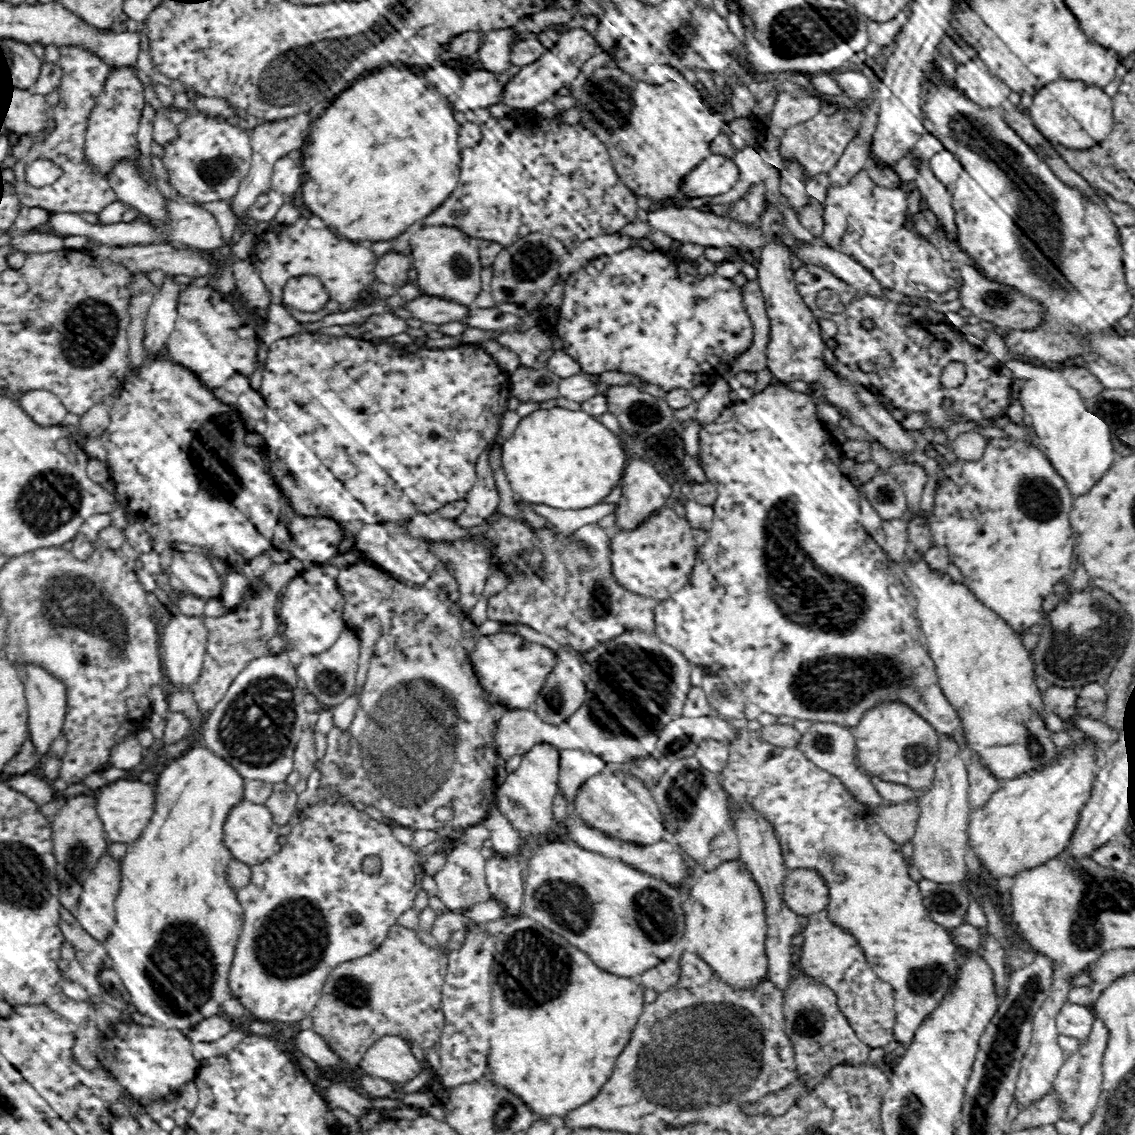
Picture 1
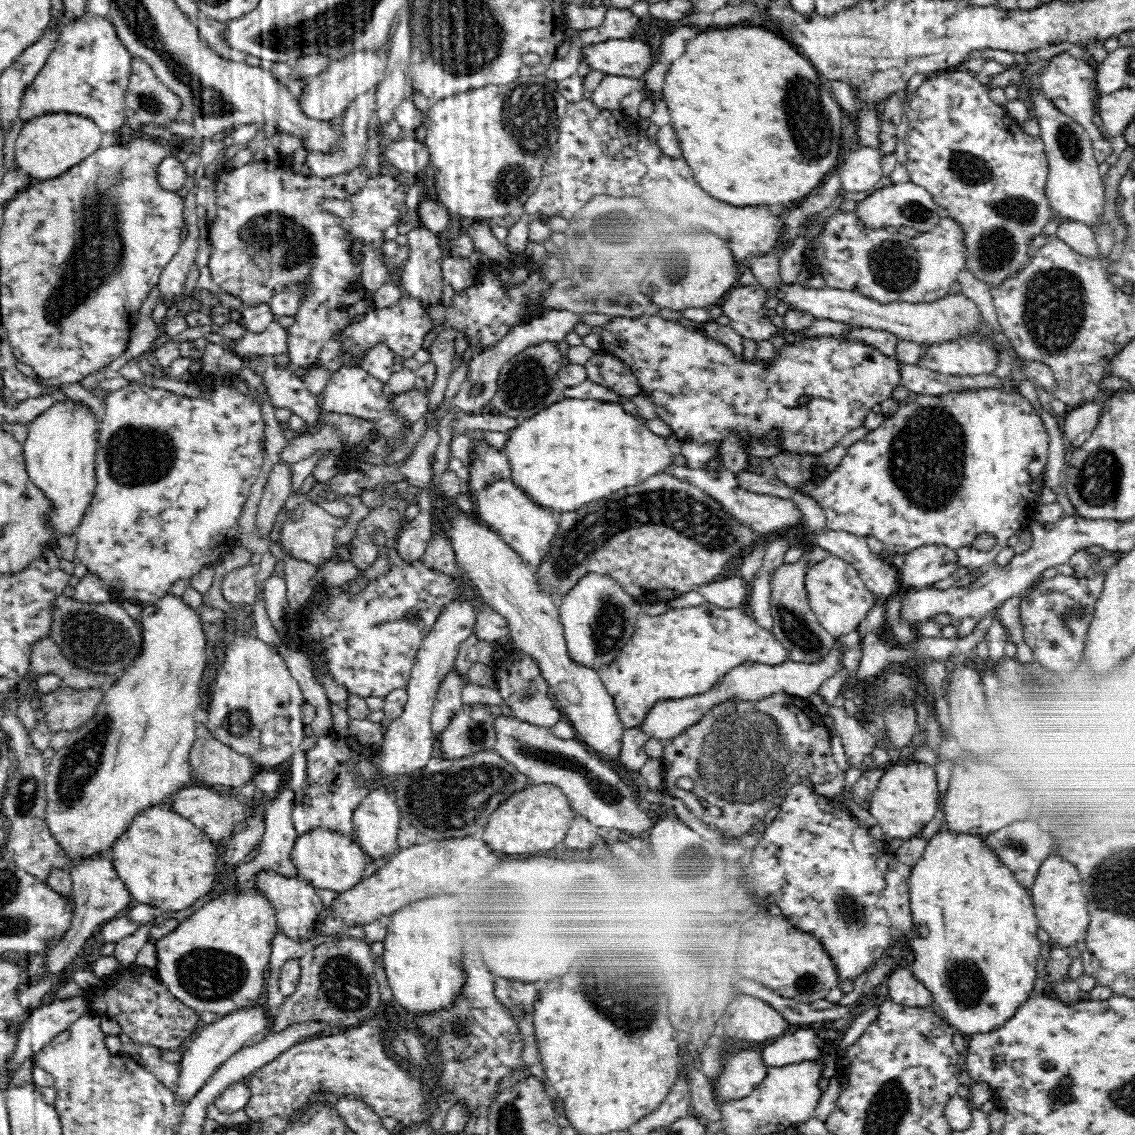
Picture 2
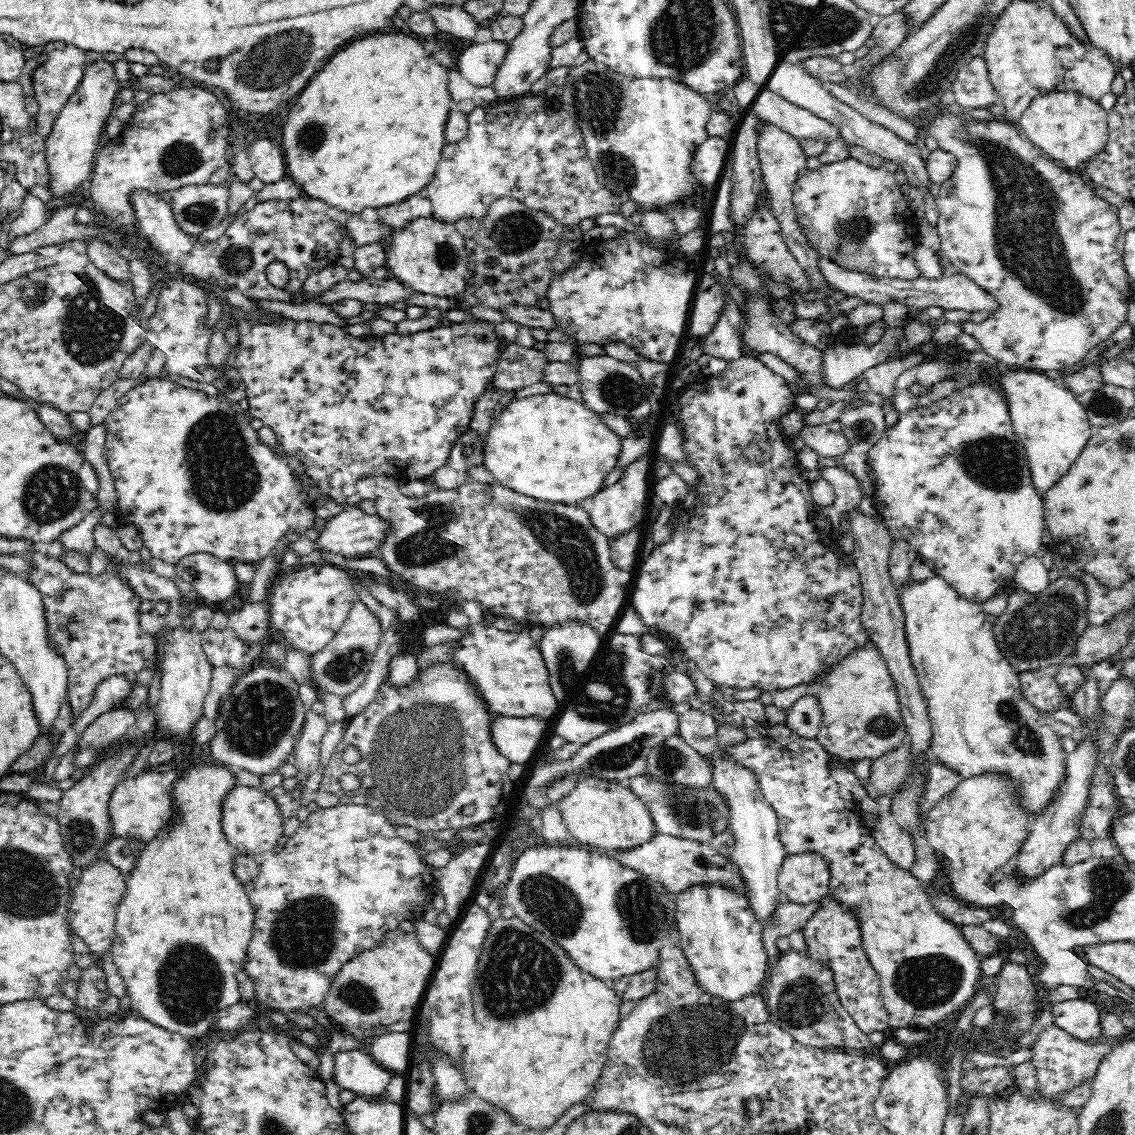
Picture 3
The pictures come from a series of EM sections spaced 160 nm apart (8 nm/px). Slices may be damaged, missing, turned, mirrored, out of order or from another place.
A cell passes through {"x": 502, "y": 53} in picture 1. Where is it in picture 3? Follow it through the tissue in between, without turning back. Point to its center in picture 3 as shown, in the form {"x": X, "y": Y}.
{"x": 450, "y": 18}

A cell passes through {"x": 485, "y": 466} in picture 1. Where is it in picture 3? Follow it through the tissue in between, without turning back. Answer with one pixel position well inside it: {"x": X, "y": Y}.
{"x": 452, "y": 473}

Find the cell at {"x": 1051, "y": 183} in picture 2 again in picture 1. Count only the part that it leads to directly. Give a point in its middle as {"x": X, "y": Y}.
{"x": 112, "y": 134}

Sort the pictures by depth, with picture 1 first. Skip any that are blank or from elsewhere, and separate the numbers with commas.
1, 3, 2

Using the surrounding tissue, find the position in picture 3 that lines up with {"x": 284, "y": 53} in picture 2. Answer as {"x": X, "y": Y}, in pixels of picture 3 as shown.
{"x": 829, "y": 42}

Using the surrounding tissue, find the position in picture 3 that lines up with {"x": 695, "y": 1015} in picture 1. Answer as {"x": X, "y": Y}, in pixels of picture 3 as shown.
{"x": 688, "y": 1011}

